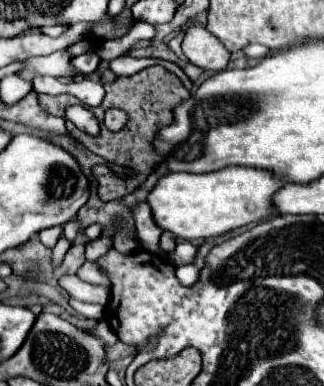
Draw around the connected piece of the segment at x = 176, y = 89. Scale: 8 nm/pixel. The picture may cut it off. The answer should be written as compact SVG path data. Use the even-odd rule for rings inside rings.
M154 65L154 67L148 67L148 69L142 69L140 73L136 75L130 75L130 77L116 77L112 83L106 83L106 97L102 101L100 107L94 107L92 113L96 115L98 123L100 123L100 135L98 137L90 137L86 133L82 133L72 121L66 121L66 129L76 137L80 139L90 151L94 151L96 155L104 157L106 161L112 161L112 163L118 163L118 165L126 165L126 167L132 167L134 171L138 171L136 177L128 177L128 179L118 179L110 167L94 167L94 177L98 179L98 195L102 201L112 201L112 199L118 199L118 197L124 197L126 193L134 191L138 185L144 183L144 179L152 173L152 169L156 165L160 165L164 161L164 157L154 149L152 141L158 133L160 127L164 125L170 125L174 121L174 115L172 115L172 109L180 103L184 103L186 99L190 97L190 93L182 87L180 79L172 73L168 73L164 67L160 65ZM110 107L118 107L122 111L128 113L128 123L122 131L114 133L114 131L108 131L104 125L102 125L102 119L104 119L104 111L110 109Z

